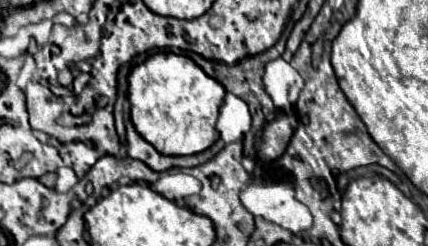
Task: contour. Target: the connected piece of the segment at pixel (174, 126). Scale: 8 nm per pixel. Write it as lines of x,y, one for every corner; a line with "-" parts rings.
155,53
145,59
141,65
133,67
127,75
127,99
131,103
131,121
137,125
137,131
145,141
149,141
159,153
169,155
193,155
209,149
219,133
215,131
215,121
219,115
219,107
225,99
225,89
219,81
205,75
205,71
187,55
177,53

